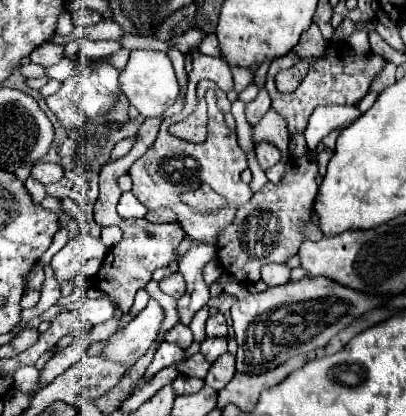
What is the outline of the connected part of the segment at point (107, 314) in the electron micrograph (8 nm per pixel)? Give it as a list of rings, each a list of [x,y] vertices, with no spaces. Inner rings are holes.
[[[106,296],[100,298],[82,298],[82,308],[80,314],[90,322],[90,324],[102,324],[114,316],[114,306]]]

